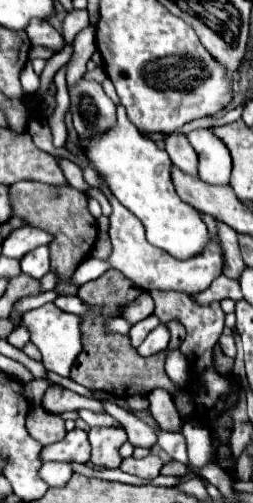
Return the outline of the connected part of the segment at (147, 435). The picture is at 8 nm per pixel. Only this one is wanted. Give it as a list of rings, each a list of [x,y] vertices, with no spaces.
[[[111,402],[104,403],[104,410],[125,426],[125,432],[133,446],[153,446],[157,442],[157,430],[153,426],[149,426],[147,422],[139,420],[137,416],[125,412],[123,408],[119,408]]]

